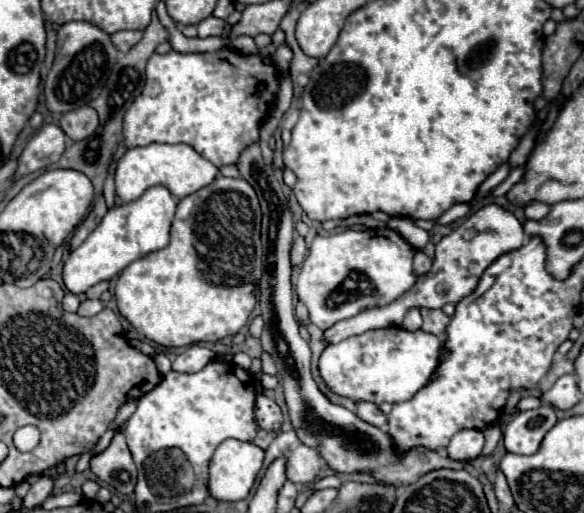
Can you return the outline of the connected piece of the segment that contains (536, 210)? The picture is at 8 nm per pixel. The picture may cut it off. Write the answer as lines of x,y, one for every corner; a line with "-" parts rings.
538,201
526,205
526,209
524,209
524,213
526,213
528,219
542,219
548,211
550,211
550,207
546,203
538,203

